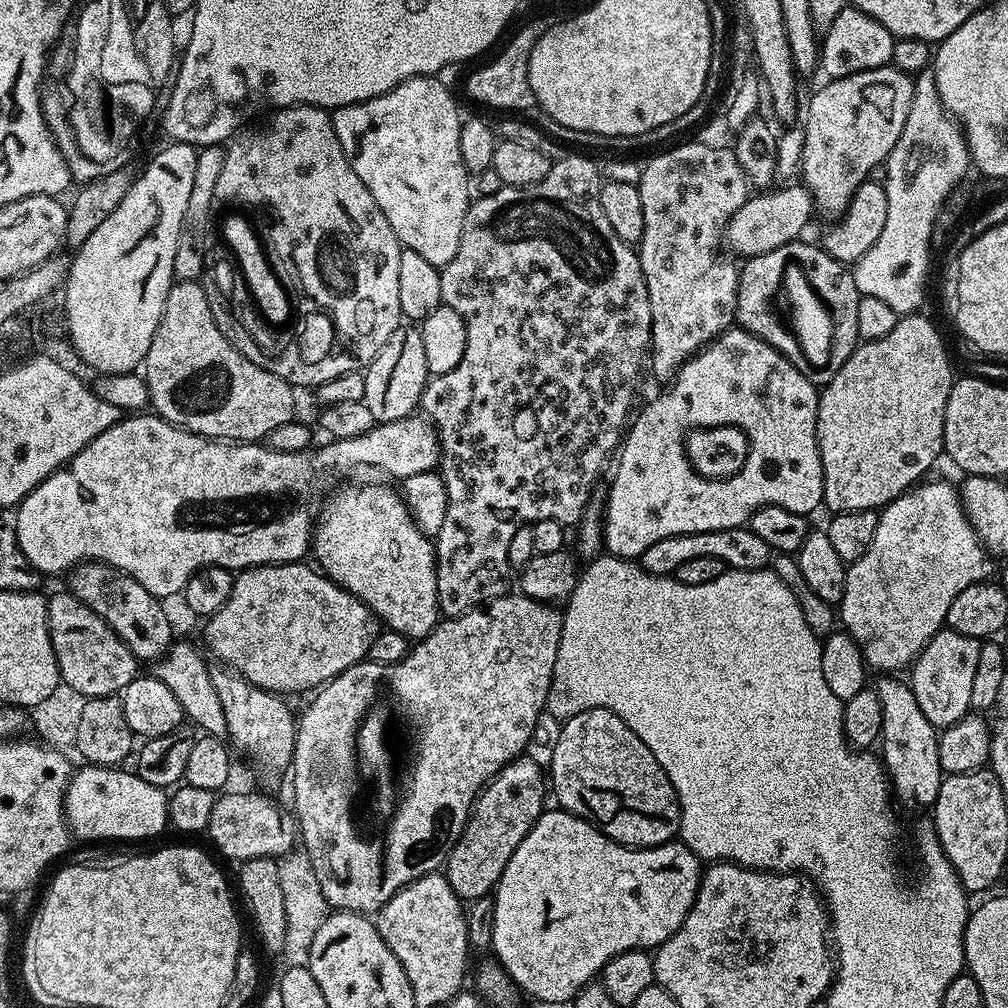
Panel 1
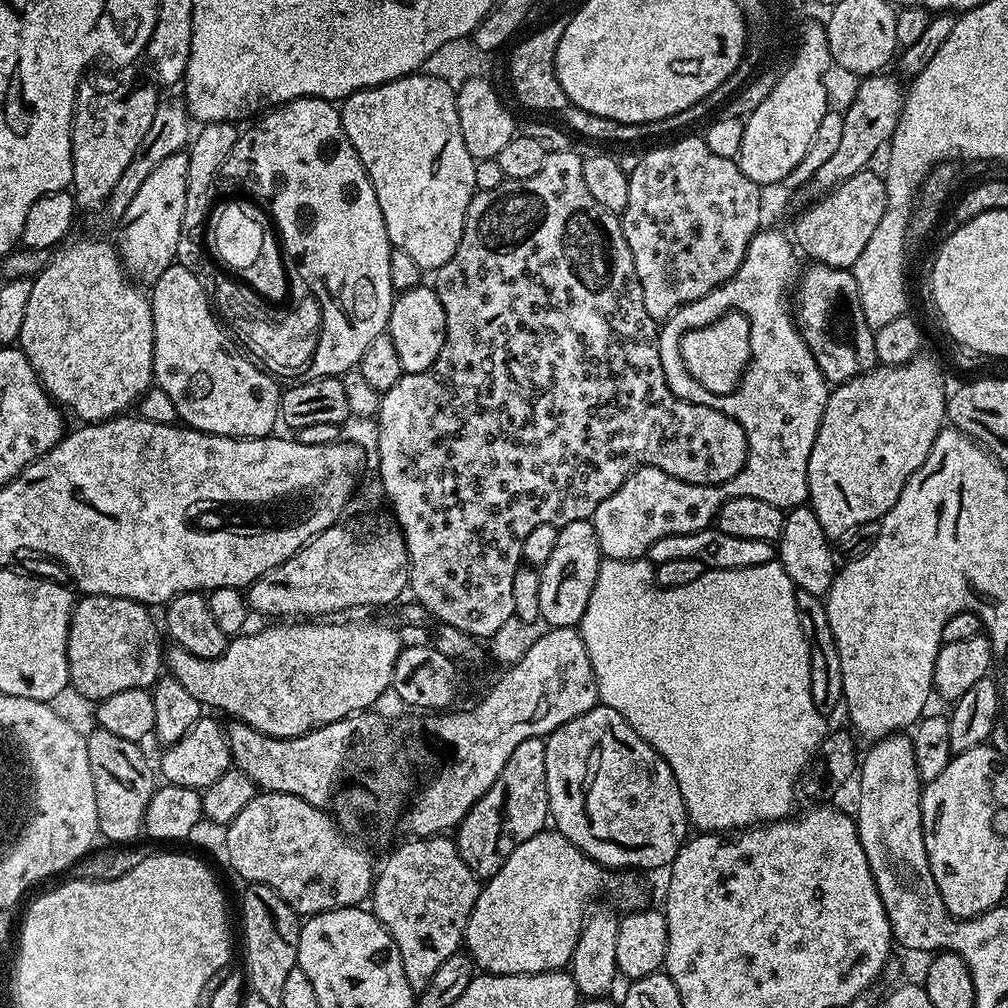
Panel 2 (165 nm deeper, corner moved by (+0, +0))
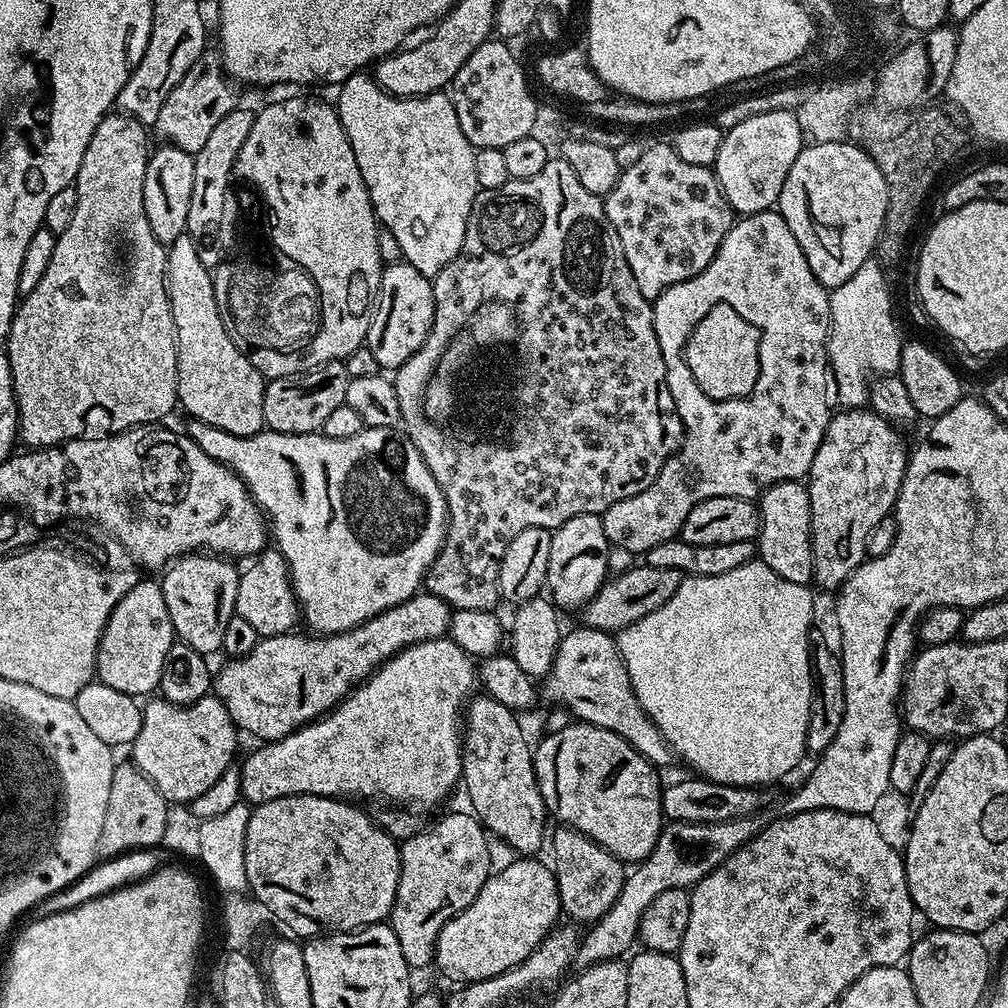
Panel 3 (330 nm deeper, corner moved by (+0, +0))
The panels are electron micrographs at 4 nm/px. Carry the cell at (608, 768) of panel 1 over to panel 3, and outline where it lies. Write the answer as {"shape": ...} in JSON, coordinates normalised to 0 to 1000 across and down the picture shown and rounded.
{"shape":[[[566,716],[560,724],[546,727],[530,742],[528,759],[532,765],[532,775],[540,793],[541,803],[553,810],[557,818],[583,829],[595,840],[609,848],[616,855],[634,855],[649,843],[661,816],[657,804],[656,767],[633,744],[625,740],[613,728],[597,720]]]}

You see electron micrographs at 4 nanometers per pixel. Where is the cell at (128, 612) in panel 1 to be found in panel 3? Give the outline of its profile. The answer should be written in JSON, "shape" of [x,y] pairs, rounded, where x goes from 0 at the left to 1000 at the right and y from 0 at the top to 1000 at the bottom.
{"shape":[[[418,585],[403,597],[359,617],[342,627],[330,631],[305,629],[297,631],[297,626],[281,627],[278,631],[263,631],[255,637],[248,649],[227,654],[212,671],[212,689],[222,699],[228,712],[239,727],[247,726],[255,730],[255,735],[279,734],[295,726],[301,718],[316,714],[323,706],[328,706],[355,679],[360,679],[373,664],[393,651],[408,639],[418,639],[424,635],[436,635],[443,628],[449,604],[438,593]]]}

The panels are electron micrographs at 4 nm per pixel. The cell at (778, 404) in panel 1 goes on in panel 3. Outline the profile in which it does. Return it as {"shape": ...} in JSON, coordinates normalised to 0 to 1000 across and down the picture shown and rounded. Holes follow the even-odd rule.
{"shape":[[[763,208],[761,210],[748,210],[744,214],[734,214],[727,221],[726,227],[720,232],[720,236],[716,236],[716,244],[712,244],[704,264],[700,264],[700,268],[696,268],[696,272],[692,272],[681,280],[673,280],[669,284],[665,284],[649,299],[647,302],[649,327],[653,331],[653,343],[657,343],[658,358],[661,359],[661,377],[662,382],[665,383],[665,395],[669,395],[669,403],[671,404],[671,410],[675,413],[675,418],[685,424],[682,426],[679,439],[675,441],[673,447],[665,455],[660,456],[653,474],[649,474],[649,478],[645,478],[645,482],[641,482],[641,486],[637,486],[637,490],[617,494],[617,498],[609,498],[609,502],[605,502],[597,509],[601,534],[606,543],[625,546],[629,550],[641,550],[657,538],[672,535],[677,526],[677,518],[681,518],[681,510],[685,510],[687,503],[700,494],[740,494],[749,497],[761,484],[772,478],[780,478],[781,476],[797,477],[801,473],[804,462],[808,458],[808,450],[815,438],[817,428],[823,416],[823,408],[821,409],[821,393],[823,397],[821,330],[825,323],[825,316],[823,315],[822,293],[822,287],[813,282],[812,276],[808,276],[808,272],[804,268],[804,260],[800,260],[800,252],[796,252],[796,244],[792,244],[792,236],[788,236],[788,232],[784,232],[784,224],[780,224],[780,220],[775,216],[773,209]],[[715,302],[724,304],[727,308],[733,308],[751,324],[755,331],[755,343],[752,345],[752,355],[755,356],[752,377],[748,381],[746,389],[738,396],[709,397],[702,394],[693,386],[692,380],[688,377],[688,372],[685,369],[682,359],[679,358],[679,345],[687,329],[696,320],[696,315],[708,307],[708,304]]]}

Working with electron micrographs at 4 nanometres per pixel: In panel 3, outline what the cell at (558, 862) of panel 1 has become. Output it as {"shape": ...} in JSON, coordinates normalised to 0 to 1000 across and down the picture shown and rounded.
{"shape":[[[512,851],[509,857],[504,857],[500,862],[489,864],[484,874],[474,883],[470,895],[462,899],[448,913],[438,919],[433,932],[432,959],[437,959],[437,964],[444,972],[453,972],[453,977],[469,976],[482,970],[490,970],[502,962],[517,956],[523,948],[530,943],[537,935],[544,930],[544,926],[553,920],[557,912],[556,888],[549,862],[539,857],[536,851]]]}

